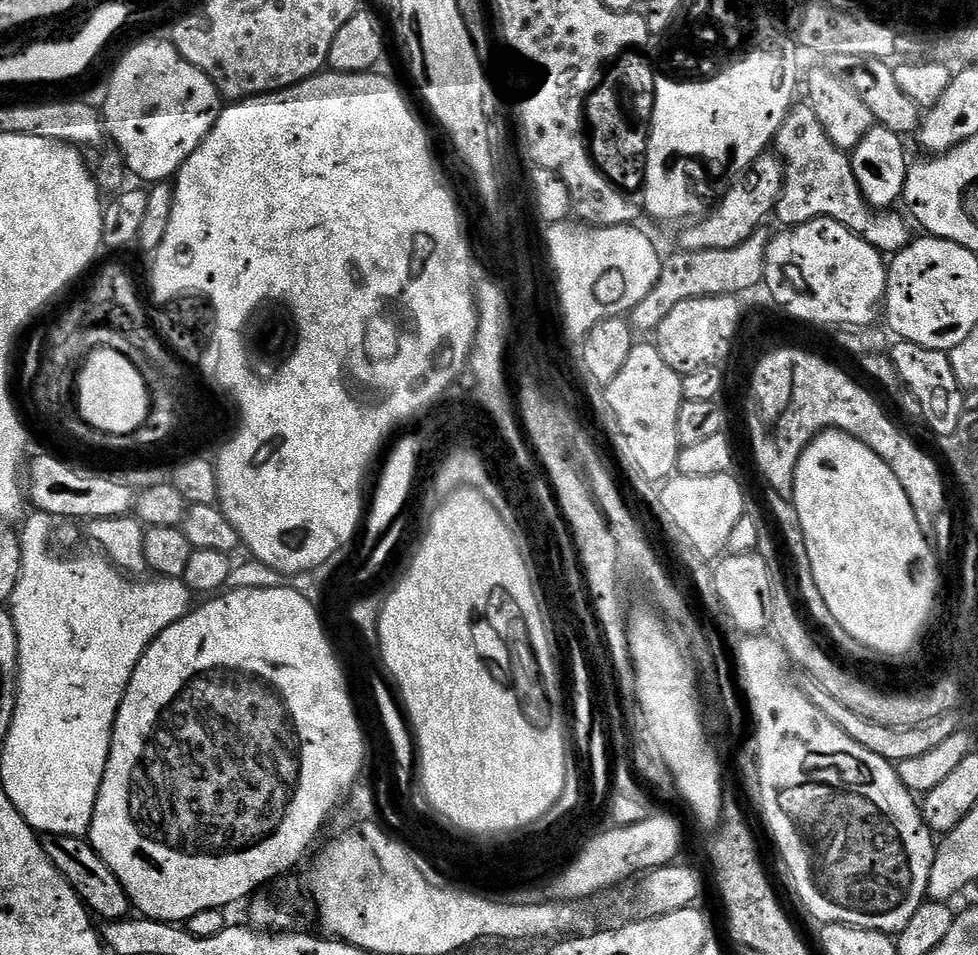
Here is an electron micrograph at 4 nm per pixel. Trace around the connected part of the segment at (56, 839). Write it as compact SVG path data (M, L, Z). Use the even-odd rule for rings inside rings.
M54 834L45 835L42 843L50 862L54 862L54 866L64 875L66 882L70 882L70 886L80 895L85 908L93 917L101 916L101 921L111 922L123 920L129 915L130 901L122 882L118 882L114 870L110 870L110 866L102 862L102 858L92 849L87 839Z

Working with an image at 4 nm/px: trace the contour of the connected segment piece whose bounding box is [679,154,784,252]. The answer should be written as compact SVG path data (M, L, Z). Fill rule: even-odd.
M775 154L757 158L743 177L736 181L718 203L703 218L689 223L680 236L679 247L686 252L694 250L730 250L742 246L746 238L765 227L764 219L776 211L776 204L784 195L784 161Z

